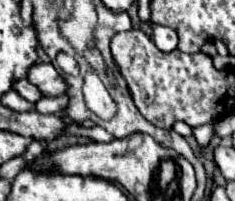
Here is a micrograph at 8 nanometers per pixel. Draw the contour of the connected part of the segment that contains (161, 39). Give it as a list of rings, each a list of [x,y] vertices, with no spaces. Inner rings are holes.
[[[151,24],[151,40],[155,42],[155,46],[161,50],[161,52],[171,52],[177,48],[177,32],[173,28],[167,28],[167,26],[159,26],[159,24]]]

